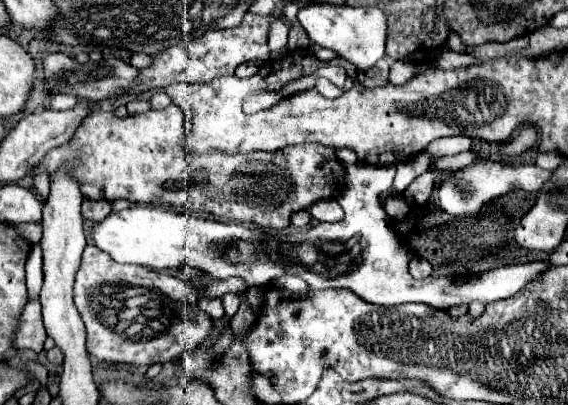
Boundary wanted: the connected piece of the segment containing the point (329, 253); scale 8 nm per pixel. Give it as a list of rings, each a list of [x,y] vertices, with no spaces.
[[[369,163],[349,165],[343,193],[337,197],[337,201],[345,201],[345,219],[341,223],[319,223],[313,229],[289,227],[277,233],[173,213],[155,205],[135,205],[119,213],[111,213],[105,221],[97,223],[91,237],[95,245],[109,253],[117,263],[143,265],[155,271],[183,267],[187,263],[215,279],[241,277],[251,287],[269,283],[273,277],[295,275],[311,289],[349,289],[373,305],[389,307],[425,303],[443,311],[449,305],[471,303],[475,299],[481,303],[493,303],[513,297],[549,267],[545,261],[533,261],[523,265],[505,265],[470,278],[447,275],[415,281],[409,277],[409,261],[413,255],[391,231],[387,213],[379,201],[379,195],[391,189],[393,177],[395,167],[375,167]]]

